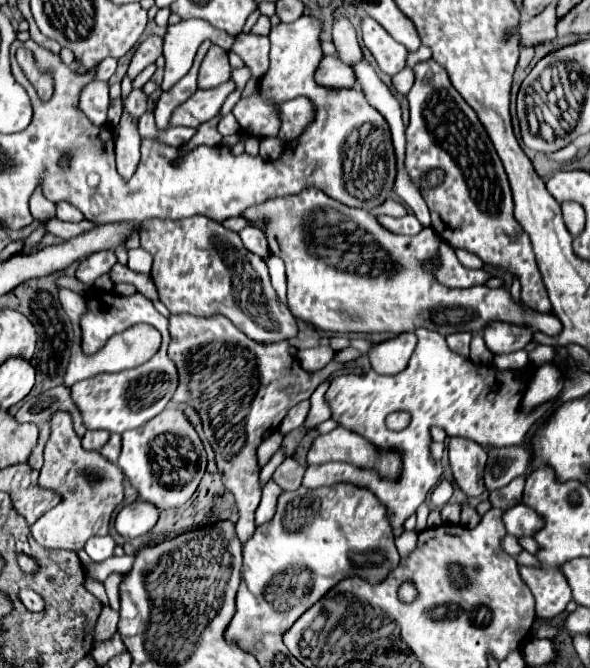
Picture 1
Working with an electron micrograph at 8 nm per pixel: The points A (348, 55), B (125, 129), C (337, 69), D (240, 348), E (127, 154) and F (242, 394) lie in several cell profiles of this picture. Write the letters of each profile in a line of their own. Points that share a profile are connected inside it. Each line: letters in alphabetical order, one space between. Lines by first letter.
A
B E
C
D F

